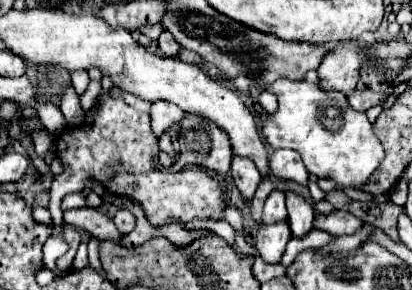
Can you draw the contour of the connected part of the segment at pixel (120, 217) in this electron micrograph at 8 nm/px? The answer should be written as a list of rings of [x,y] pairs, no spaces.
[[[120,209],[120,211],[116,213],[116,217],[114,217],[114,223],[116,223],[118,231],[120,231],[122,235],[126,235],[126,233],[134,231],[134,227],[136,227],[136,217],[134,217],[128,209]]]

